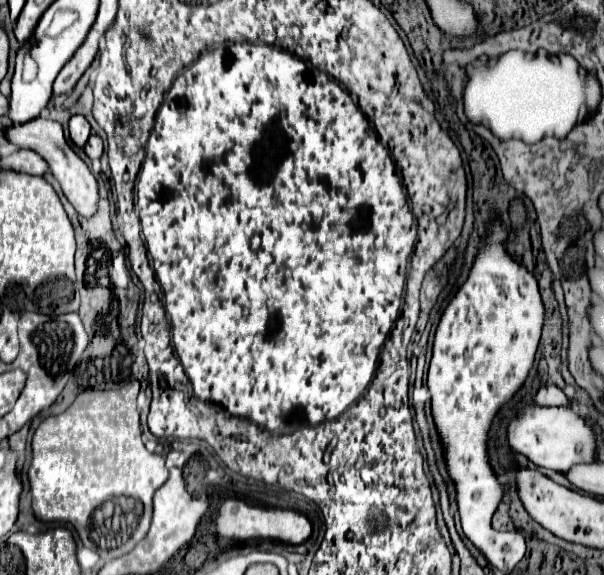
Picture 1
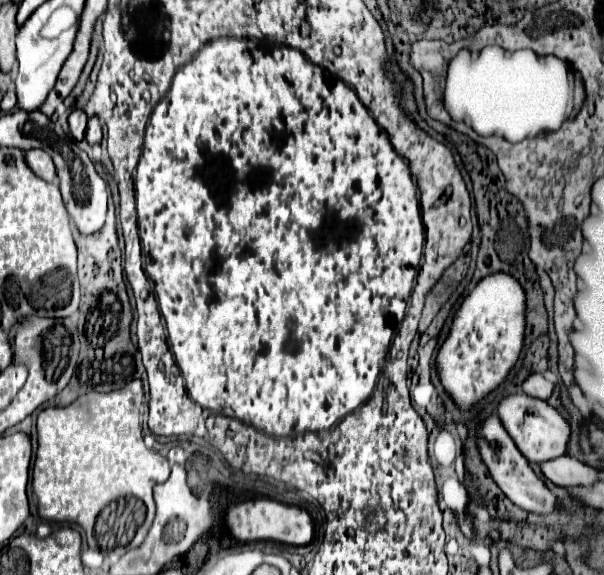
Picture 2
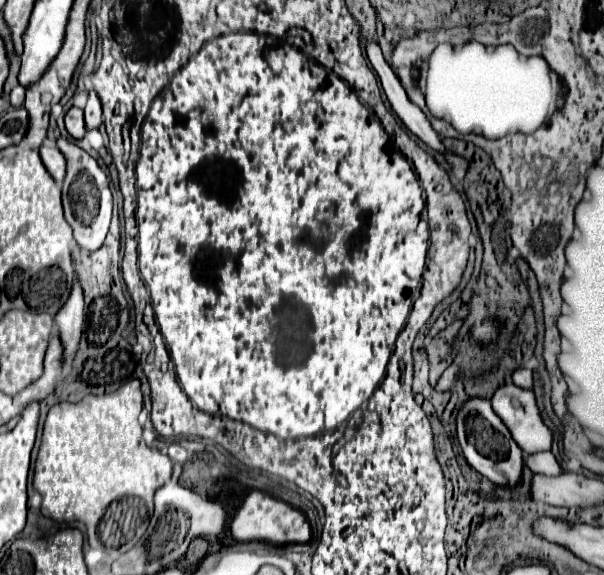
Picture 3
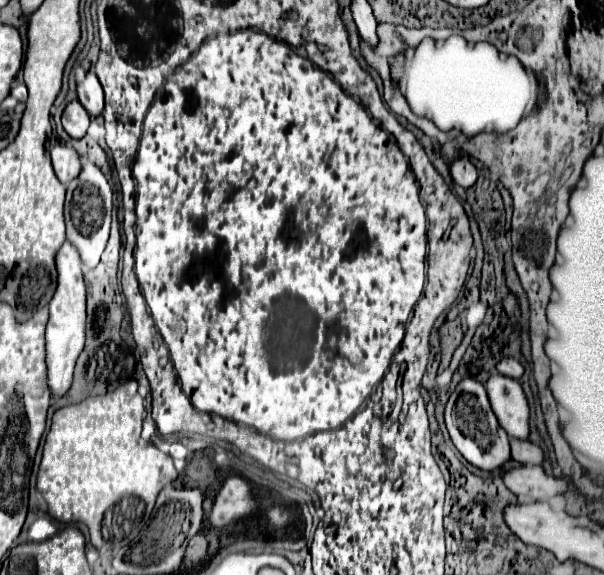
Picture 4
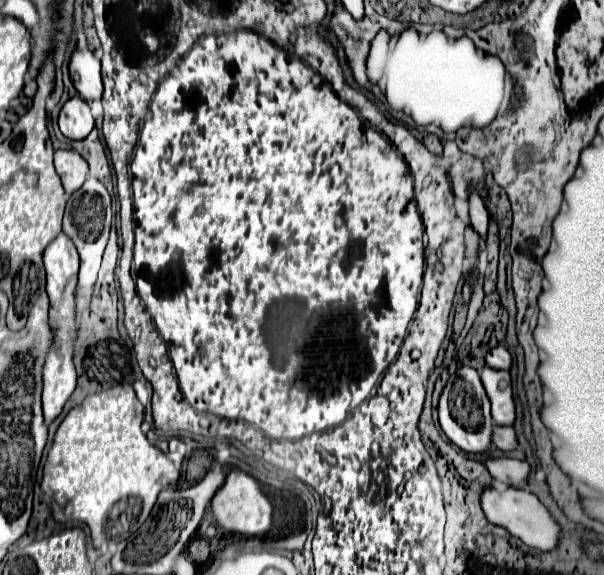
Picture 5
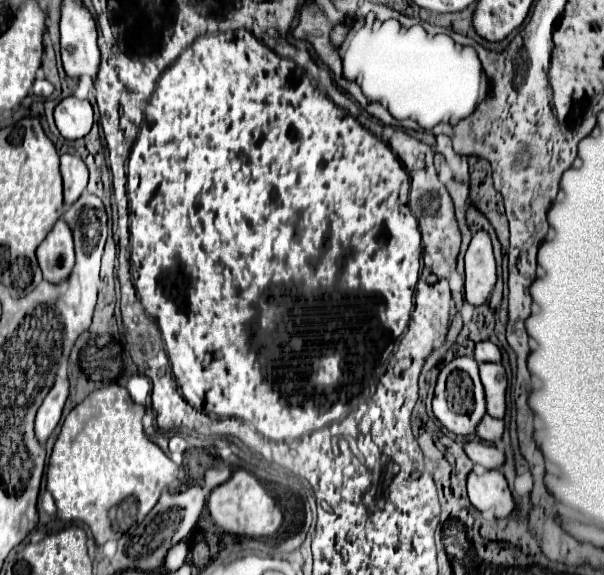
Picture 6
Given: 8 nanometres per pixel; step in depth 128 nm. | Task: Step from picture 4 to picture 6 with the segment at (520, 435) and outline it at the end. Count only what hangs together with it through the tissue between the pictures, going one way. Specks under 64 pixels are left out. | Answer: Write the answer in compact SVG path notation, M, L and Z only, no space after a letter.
M480 364L482 384L486 392L486 410L492 418L504 418L506 414L506 372L502 364Z

